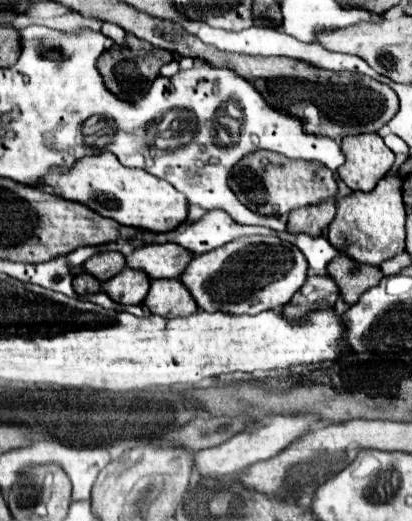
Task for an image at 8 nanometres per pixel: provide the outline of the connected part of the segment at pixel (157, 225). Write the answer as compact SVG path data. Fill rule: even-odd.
M111 152L79 160L73 172L47 176L45 184L63 194L63 198L81 202L123 226L151 232L173 232L187 220L187 198L179 190L161 178L153 178L145 170L125 168Z

